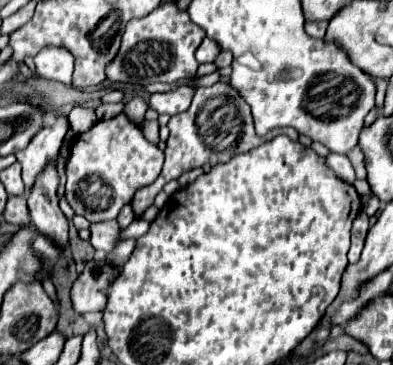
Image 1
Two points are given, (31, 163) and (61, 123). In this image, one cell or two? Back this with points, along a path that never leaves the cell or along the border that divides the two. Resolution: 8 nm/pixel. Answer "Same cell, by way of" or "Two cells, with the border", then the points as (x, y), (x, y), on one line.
Same cell, by way of (32, 163)

